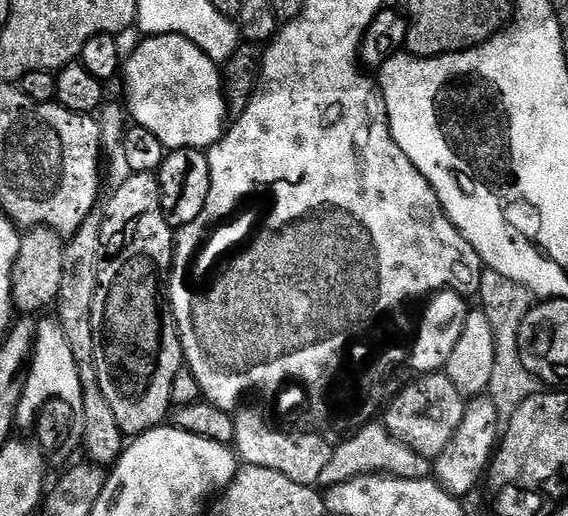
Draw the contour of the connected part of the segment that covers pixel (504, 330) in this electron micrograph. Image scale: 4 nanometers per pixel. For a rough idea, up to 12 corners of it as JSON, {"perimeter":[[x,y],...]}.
{"perimeter":[[483,273],[484,313],[494,329],[495,403],[517,404],[518,333],[532,305],[526,287]]}

